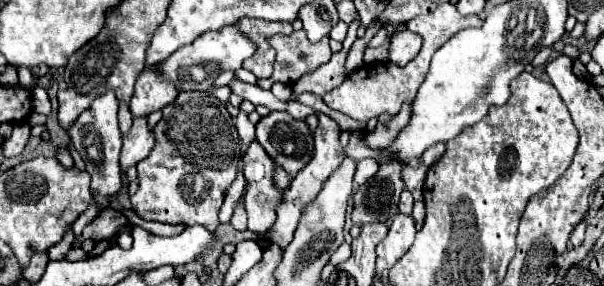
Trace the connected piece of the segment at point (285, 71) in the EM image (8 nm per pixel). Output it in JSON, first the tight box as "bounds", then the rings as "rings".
{"bounds":[257,30,331,90],"rings":[[[297,30],[289,36],[277,34],[269,38],[269,42],[277,52],[277,58],[275,58],[275,70],[273,70],[275,74],[267,80],[257,80],[257,86],[263,90],[271,90],[273,82],[295,84],[301,76],[315,72],[331,58],[329,38],[317,44],[309,44],[305,30]]]}

